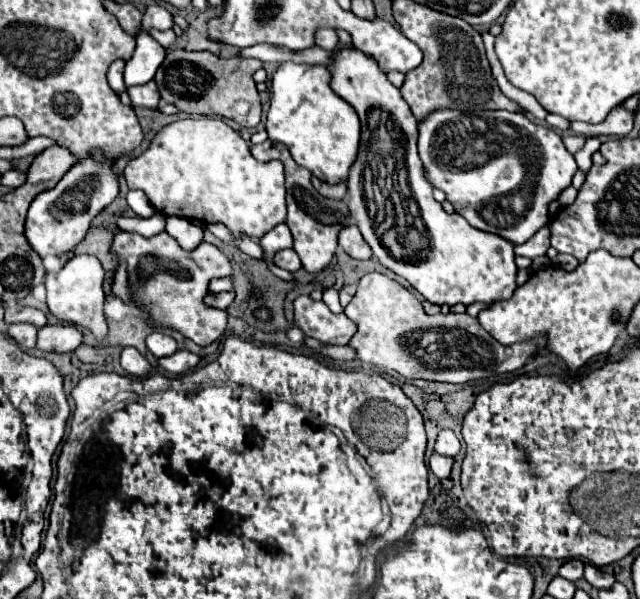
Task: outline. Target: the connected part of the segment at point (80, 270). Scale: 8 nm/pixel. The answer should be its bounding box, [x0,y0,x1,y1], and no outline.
[46,256,108,342]

